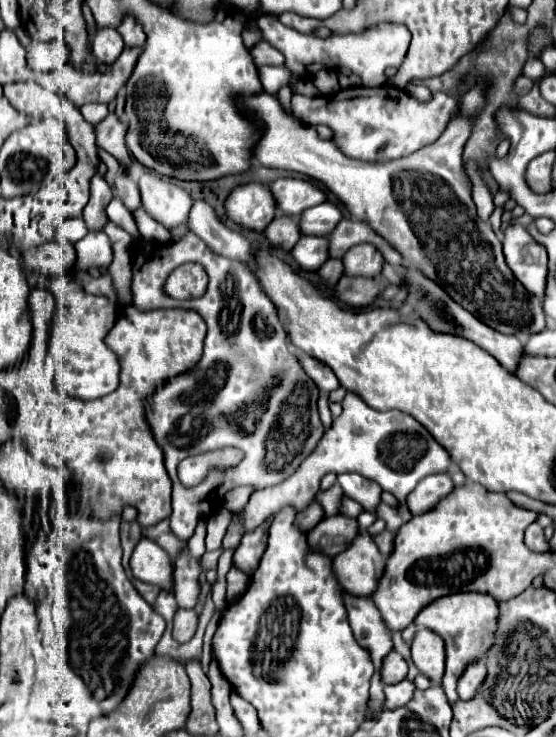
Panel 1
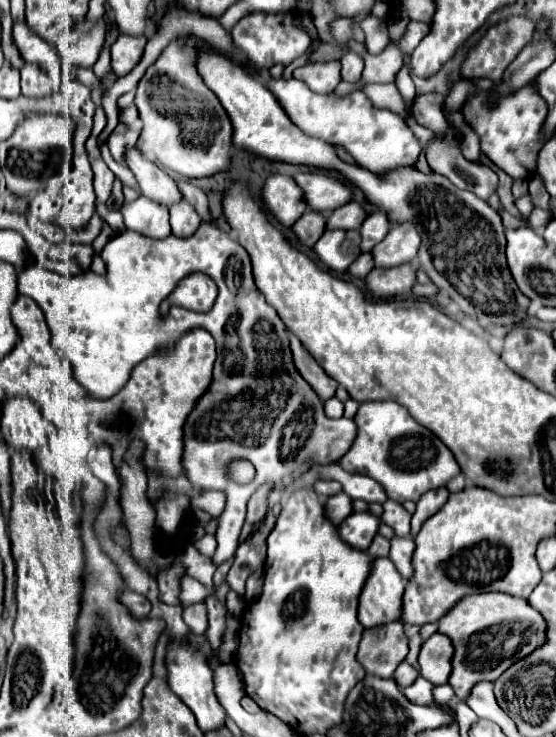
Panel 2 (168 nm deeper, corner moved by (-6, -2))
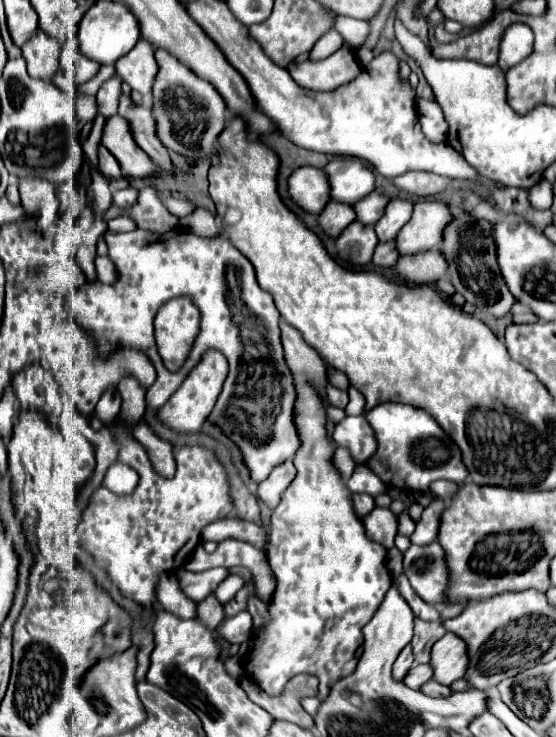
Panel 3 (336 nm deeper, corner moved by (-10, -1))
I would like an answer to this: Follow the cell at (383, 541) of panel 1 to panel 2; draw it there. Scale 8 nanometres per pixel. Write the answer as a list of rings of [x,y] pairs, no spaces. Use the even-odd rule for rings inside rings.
[[[394,537],[390,547],[390,561],[396,565],[400,575],[410,581],[412,579],[412,553],[416,549],[414,539],[410,537]]]

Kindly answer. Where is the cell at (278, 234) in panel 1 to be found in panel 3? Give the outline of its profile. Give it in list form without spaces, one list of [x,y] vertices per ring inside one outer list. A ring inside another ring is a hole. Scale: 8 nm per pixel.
[[[328,202],[326,208],[322,210],[322,214],[318,216],[318,224],[320,224],[320,228],[322,228],[328,236],[336,238],[336,236],[340,236],[340,232],[342,232],[350,222],[354,222],[354,218],[356,218],[356,214],[352,212],[352,206]]]

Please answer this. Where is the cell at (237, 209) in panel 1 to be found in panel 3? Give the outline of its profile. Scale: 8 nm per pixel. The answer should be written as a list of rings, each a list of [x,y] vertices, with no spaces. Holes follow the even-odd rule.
[[[304,166],[294,170],[288,178],[288,194],[308,214],[320,214],[328,204],[328,184],[324,184],[318,168]]]

